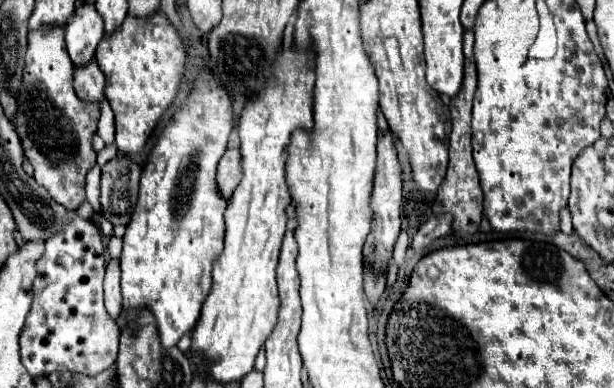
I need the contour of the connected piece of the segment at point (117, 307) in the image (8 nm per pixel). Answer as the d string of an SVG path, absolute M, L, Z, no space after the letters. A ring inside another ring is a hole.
M109 260L107 262L107 274L105 274L105 308L111 314L113 320L117 320L121 312L121 286L119 286L121 270L119 270L119 260Z

